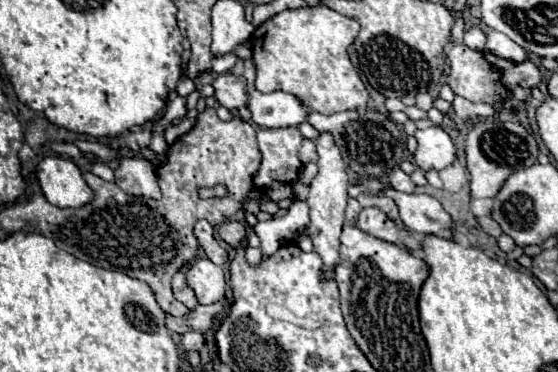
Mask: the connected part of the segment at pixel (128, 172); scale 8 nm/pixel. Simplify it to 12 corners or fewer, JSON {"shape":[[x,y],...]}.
{"shape":[[122,159],[116,185],[136,197],[160,199],[154,165]]}

